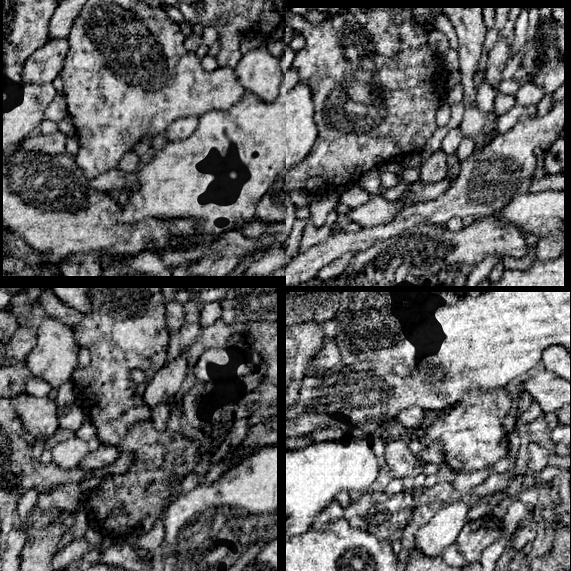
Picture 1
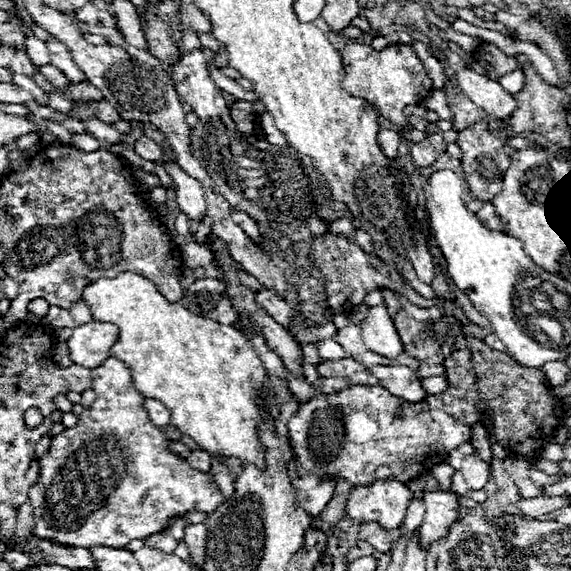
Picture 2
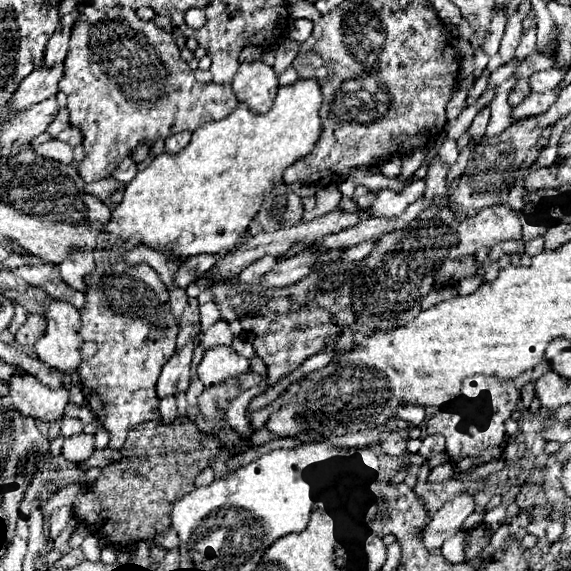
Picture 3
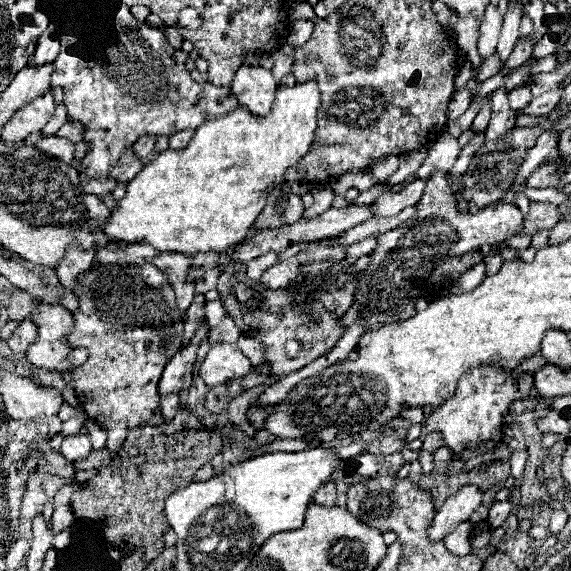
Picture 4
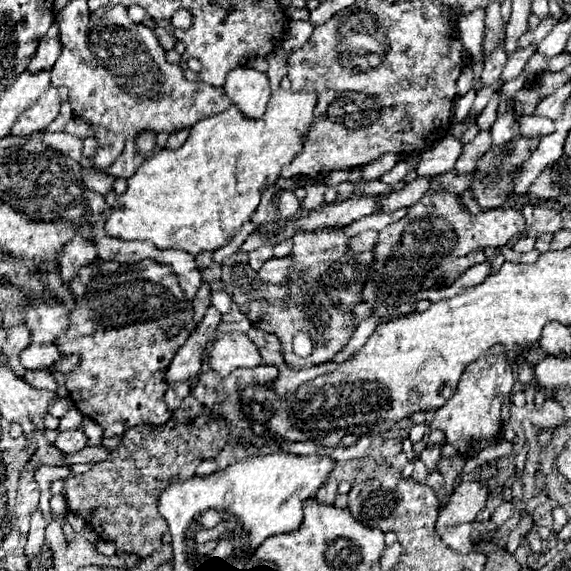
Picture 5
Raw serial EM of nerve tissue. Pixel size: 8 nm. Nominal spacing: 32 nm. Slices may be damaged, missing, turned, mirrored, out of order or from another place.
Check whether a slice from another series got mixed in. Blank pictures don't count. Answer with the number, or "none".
none

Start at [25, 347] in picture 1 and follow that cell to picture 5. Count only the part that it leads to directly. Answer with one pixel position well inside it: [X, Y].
[17, 338]

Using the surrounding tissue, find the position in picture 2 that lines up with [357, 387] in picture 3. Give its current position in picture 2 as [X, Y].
[379, 199]

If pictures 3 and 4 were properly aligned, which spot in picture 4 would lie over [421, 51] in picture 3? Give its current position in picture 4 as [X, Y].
[419, 55]

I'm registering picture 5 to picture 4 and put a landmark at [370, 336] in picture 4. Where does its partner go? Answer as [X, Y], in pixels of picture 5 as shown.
[376, 338]

